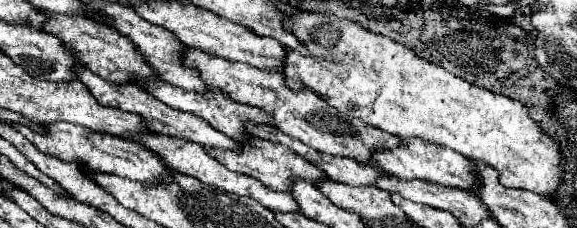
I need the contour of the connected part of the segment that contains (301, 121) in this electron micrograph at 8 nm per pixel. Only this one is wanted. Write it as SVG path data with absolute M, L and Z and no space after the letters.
M187 48L183 60L185 60L185 66L193 66L199 70L205 84L219 88L235 102L257 106L257 108L269 112L275 118L275 124L283 134L301 140L305 146L309 146L321 154L353 158L361 164L369 164L369 162L373 162L373 152L377 148L401 146L401 138L397 138L389 132L377 130L373 126L367 126L365 122L361 122L357 118L349 118L349 116L341 114L339 110L333 110L333 106L325 104L323 98L319 98L317 94L313 94L309 90L289 90L289 86L285 86L283 74L259 70L259 68L241 64L241 62L231 62L225 58L217 58L217 56L209 56L195 48Z

